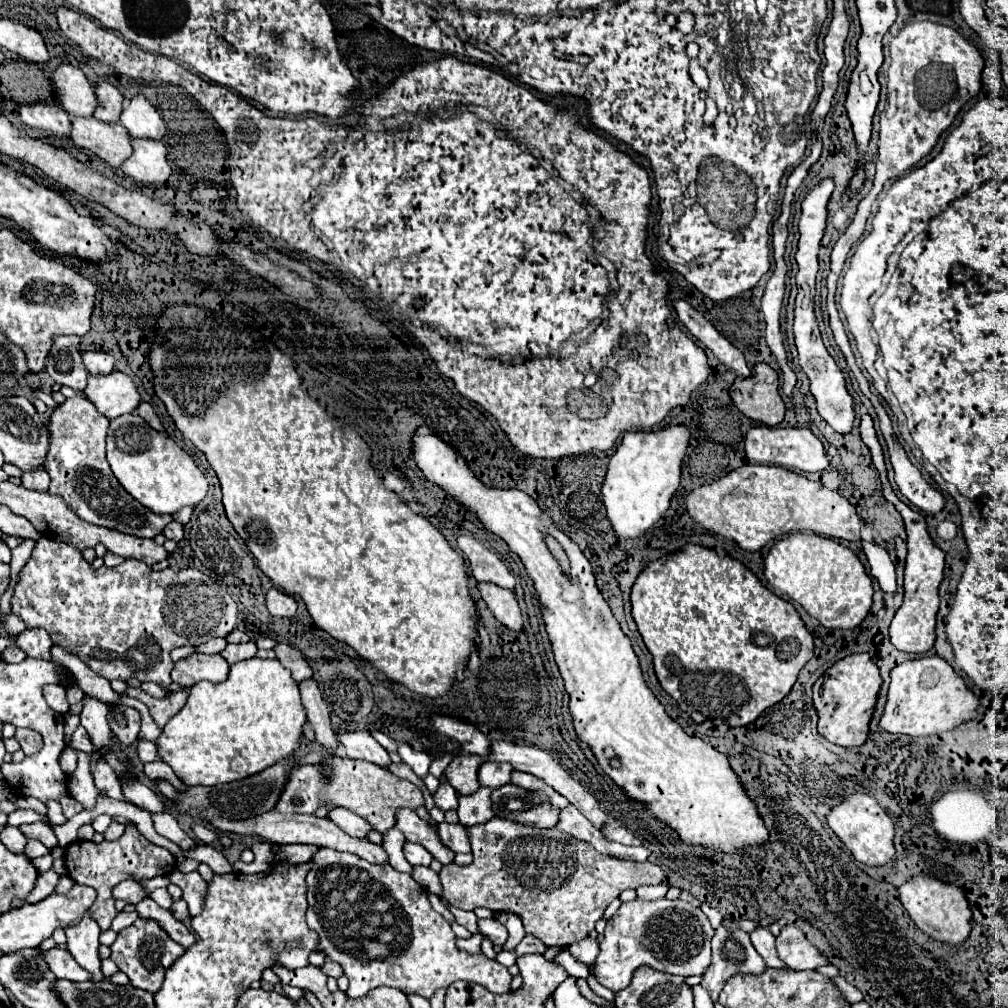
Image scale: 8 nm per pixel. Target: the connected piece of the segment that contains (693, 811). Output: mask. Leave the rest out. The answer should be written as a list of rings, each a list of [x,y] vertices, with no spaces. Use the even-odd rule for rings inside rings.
[[[417,428],[411,436],[411,452],[413,460],[423,472],[423,476],[443,488],[455,502],[459,502],[465,510],[475,514],[481,524],[493,532],[495,536],[503,538],[507,546],[521,558],[521,562],[527,568],[529,578],[535,584],[537,598],[541,604],[541,614],[545,620],[545,630],[553,648],[555,662],[561,670],[565,690],[569,694],[569,714],[573,720],[573,728],[579,740],[583,740],[593,756],[597,758],[599,766],[603,772],[631,798],[637,802],[643,802],[649,812],[665,822],[669,828],[673,828],[679,836],[681,842],[691,844],[691,846],[703,846],[713,852],[721,854],[733,854],[743,848],[755,848],[755,846],[765,846],[769,842],[769,830],[763,824],[763,818],[757,812],[757,804],[747,796],[739,776],[733,772],[729,766],[727,758],[717,752],[709,742],[687,736],[677,722],[673,722],[667,714],[661,702],[653,696],[653,692],[647,688],[639,660],[631,648],[631,640],[623,634],[619,622],[615,620],[609,604],[603,600],[601,592],[597,590],[593,568],[589,560],[583,556],[579,546],[563,534],[551,516],[539,508],[539,504],[525,492],[521,490],[499,490],[499,488],[489,488],[485,486],[469,468],[469,462],[459,456],[449,444],[445,444],[431,428]],[[543,534],[551,534],[565,550],[571,562],[571,578],[563,576],[561,566],[557,560],[551,556],[551,552],[545,546]],[[613,746],[615,754],[621,760],[621,770],[615,770],[609,766],[607,758],[603,756],[603,748]]]

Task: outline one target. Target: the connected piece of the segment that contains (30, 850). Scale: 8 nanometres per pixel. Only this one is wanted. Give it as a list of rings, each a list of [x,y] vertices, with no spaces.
[[[27,840],[25,854],[27,854],[29,858],[39,858],[49,852],[50,851],[39,840]]]

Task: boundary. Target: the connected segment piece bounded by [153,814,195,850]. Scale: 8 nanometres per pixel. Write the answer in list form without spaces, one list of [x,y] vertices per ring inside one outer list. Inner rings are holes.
[[[153,814],[153,822],[155,822],[155,830],[157,830],[161,836],[169,838],[169,840],[175,842],[177,846],[181,846],[183,850],[189,850],[189,848],[195,846],[193,838],[187,836],[187,834],[179,828],[177,820],[175,820],[171,814]]]

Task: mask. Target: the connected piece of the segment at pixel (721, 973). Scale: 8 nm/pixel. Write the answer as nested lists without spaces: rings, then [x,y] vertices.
[[[719,926],[713,936],[713,960],[707,972],[703,974],[701,986],[711,994],[713,1002],[717,1002],[721,988],[727,978],[737,974],[763,974],[765,962],[753,948],[749,934],[737,928],[725,930]]]

